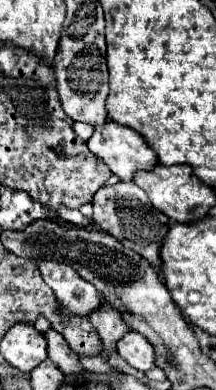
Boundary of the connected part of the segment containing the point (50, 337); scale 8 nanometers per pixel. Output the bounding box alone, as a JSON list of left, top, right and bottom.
[44,329,82,373]

